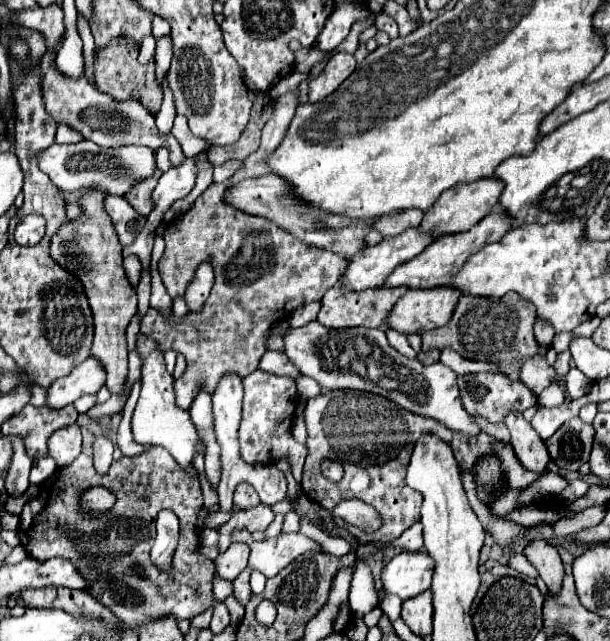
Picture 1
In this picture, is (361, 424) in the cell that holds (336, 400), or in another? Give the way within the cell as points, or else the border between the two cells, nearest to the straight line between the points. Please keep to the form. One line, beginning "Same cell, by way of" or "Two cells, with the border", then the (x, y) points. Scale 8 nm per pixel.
Same cell, by way of (348, 413)

